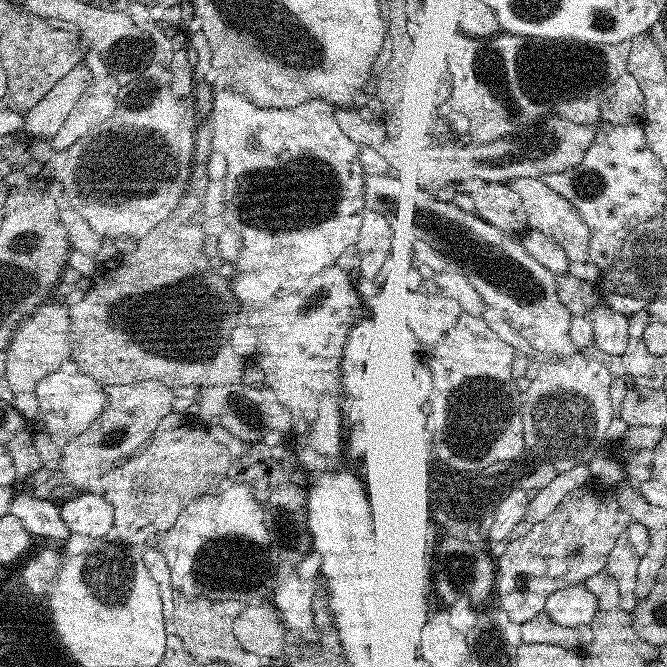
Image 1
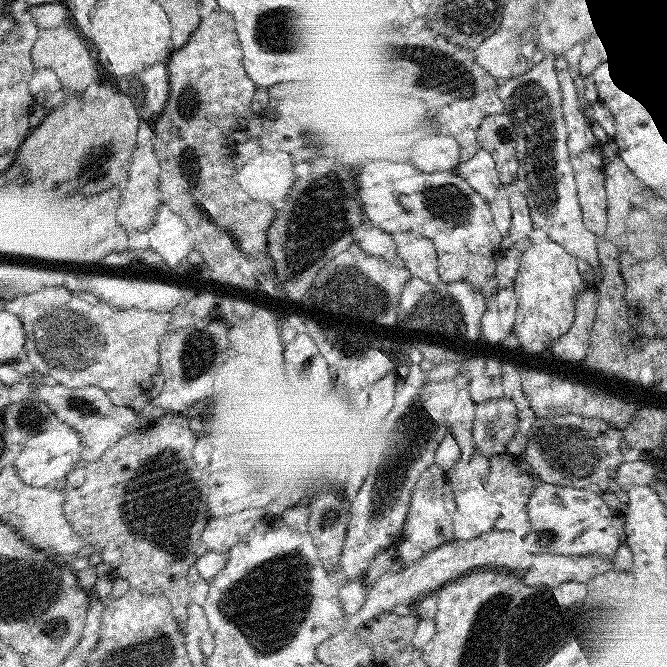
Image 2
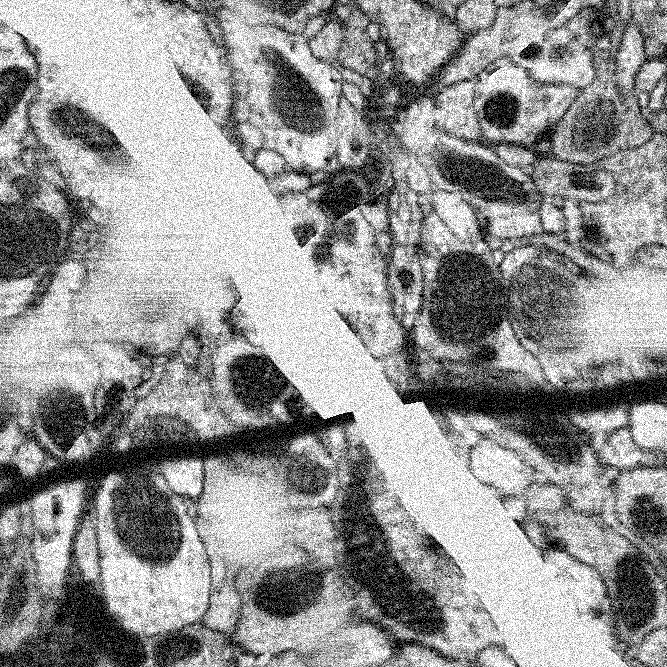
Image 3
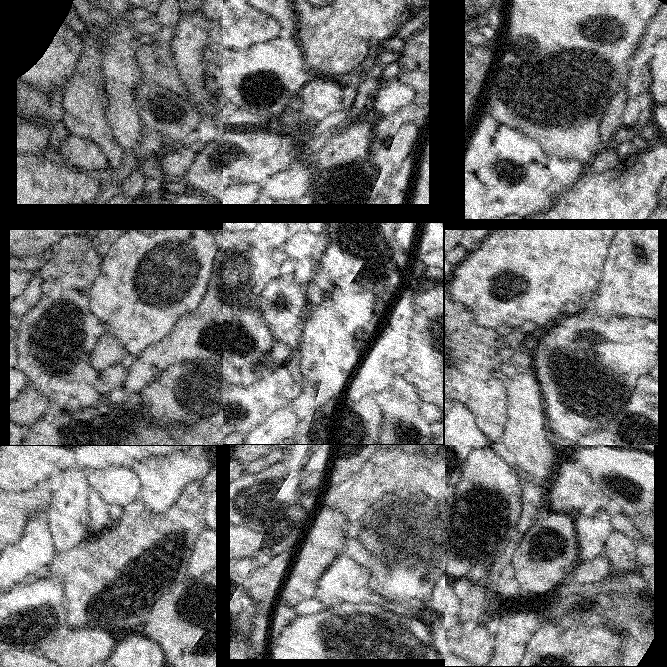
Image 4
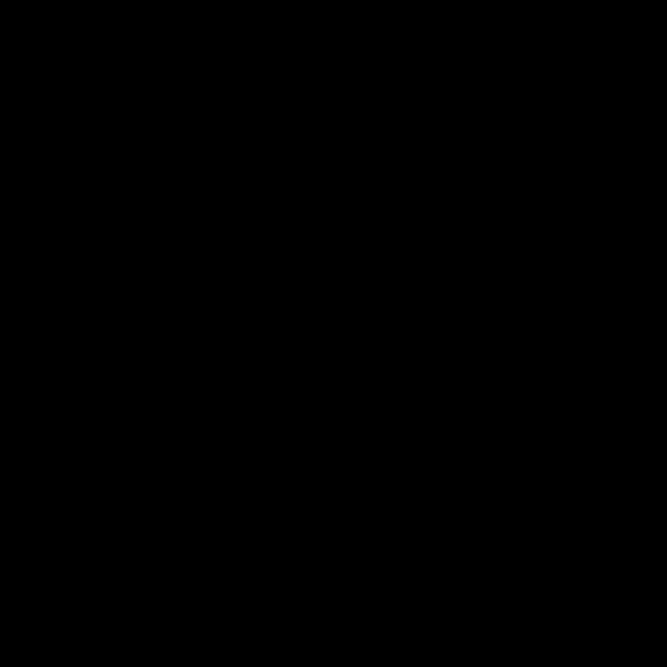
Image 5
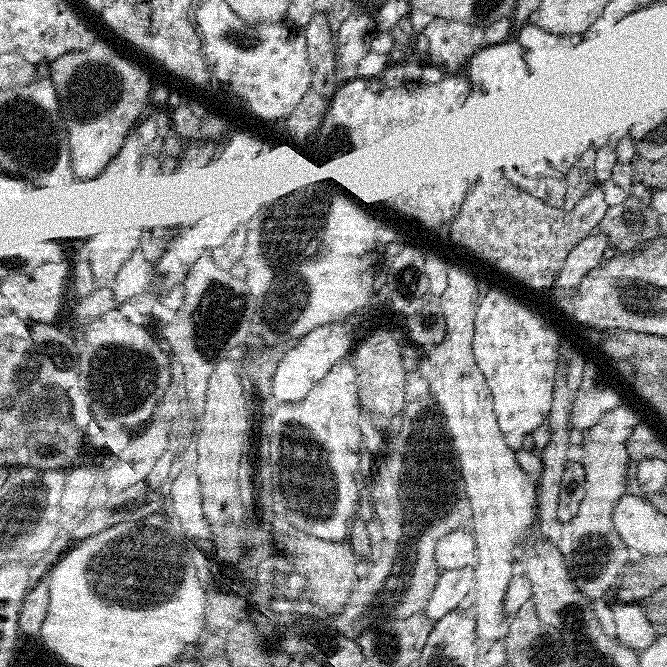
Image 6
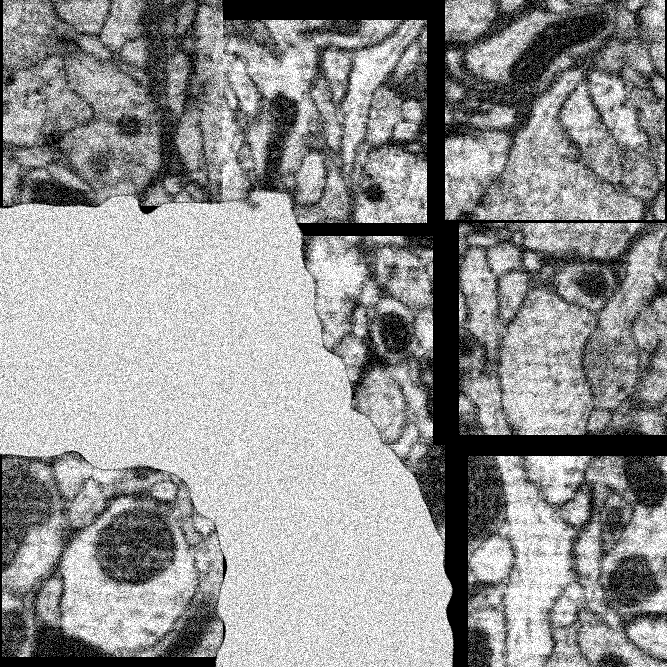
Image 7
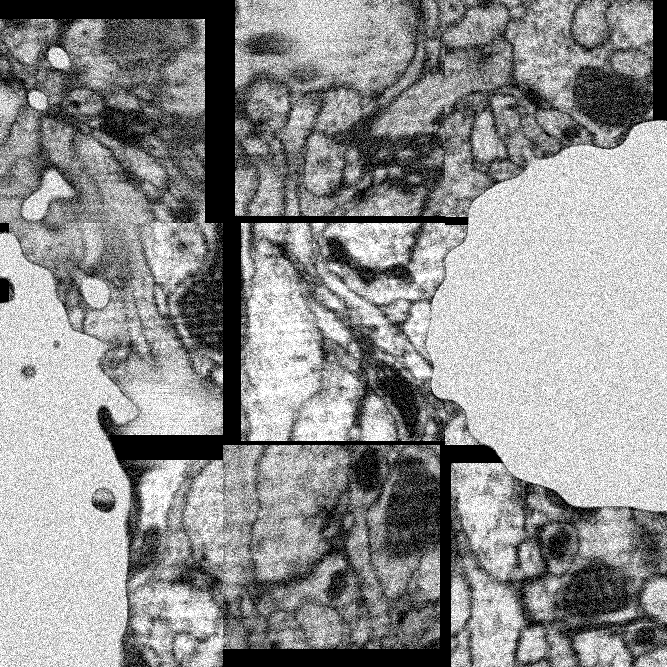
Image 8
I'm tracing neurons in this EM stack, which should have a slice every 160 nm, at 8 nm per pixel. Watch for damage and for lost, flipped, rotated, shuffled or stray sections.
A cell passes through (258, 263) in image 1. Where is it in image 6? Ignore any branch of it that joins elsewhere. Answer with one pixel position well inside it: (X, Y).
(267, 65)

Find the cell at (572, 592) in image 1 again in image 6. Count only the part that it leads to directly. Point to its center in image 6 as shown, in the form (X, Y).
(641, 527)

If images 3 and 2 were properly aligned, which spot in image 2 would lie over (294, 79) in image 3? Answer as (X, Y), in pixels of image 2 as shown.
(277, 624)

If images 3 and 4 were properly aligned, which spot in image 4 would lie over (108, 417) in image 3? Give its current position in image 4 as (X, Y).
(465, 533)

